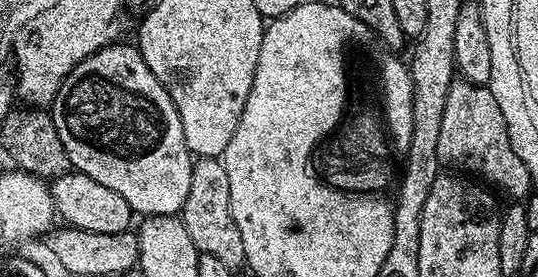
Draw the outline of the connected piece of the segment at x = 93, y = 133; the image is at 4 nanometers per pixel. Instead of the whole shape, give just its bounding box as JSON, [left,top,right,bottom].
[52,43,195,217]

